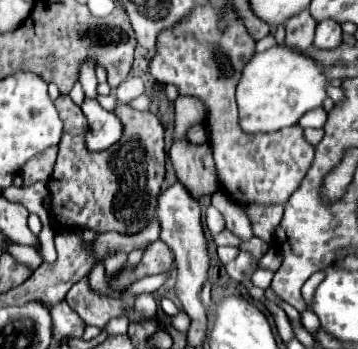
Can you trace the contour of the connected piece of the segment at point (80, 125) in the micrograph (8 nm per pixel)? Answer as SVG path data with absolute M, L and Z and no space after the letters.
M59 95L57 111L63 121L63 137L59 143L57 163L51 175L51 221L55 231L91 227L95 231L137 233L153 217L157 195L165 177L165 139L163 125L151 111L137 111L127 105L117 105L115 115L123 123L121 139L101 153L85 151L87 119L71 97Z

